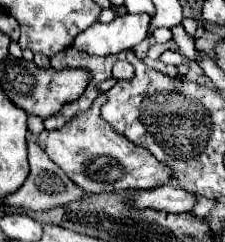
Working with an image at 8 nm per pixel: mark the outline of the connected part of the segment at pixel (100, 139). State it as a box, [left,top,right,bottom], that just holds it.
[39,97,173,193]

